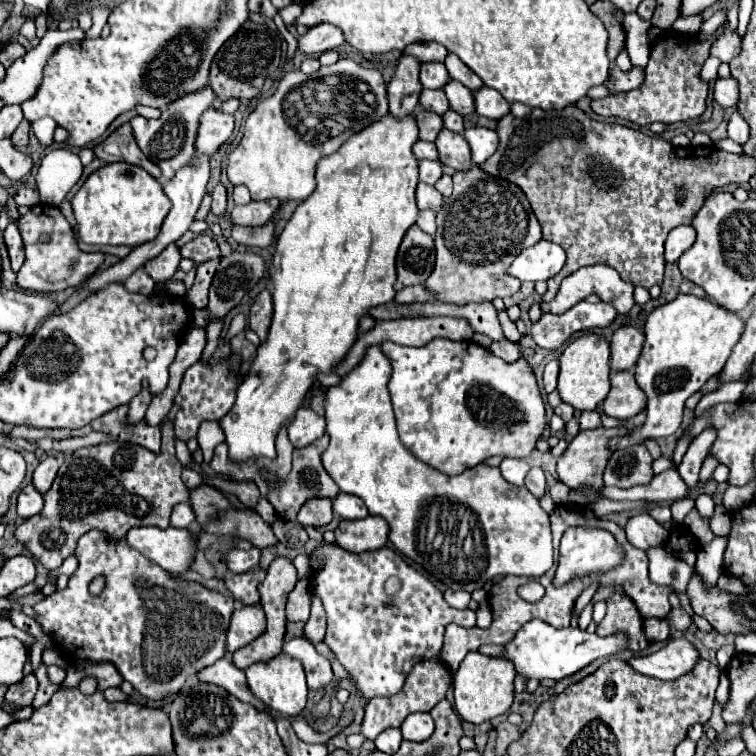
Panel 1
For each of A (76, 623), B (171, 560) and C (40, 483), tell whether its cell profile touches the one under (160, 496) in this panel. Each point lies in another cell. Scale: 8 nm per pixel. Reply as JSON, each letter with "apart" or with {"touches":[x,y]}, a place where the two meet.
{"A":{"touches":[99,530]},"B":{"touches":[144,526]},"C":{"touches":[54,479]}}

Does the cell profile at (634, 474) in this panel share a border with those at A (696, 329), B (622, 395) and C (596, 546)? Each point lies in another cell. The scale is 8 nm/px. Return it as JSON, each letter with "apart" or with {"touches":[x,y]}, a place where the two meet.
{"A":{"touches":[627,447]},"B":"apart","C":"apart"}

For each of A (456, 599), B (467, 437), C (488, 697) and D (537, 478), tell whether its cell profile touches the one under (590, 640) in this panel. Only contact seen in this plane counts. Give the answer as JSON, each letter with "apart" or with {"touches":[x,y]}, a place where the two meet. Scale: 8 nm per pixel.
{"A":"apart","B":"apart","C":{"touches":[511,662]},"D":"apart"}

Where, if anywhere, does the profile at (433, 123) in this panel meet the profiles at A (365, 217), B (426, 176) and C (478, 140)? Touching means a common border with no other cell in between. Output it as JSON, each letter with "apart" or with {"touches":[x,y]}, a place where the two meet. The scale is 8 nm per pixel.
{"A":{"touches":[416,125]},"B":"apart","C":"apart"}

